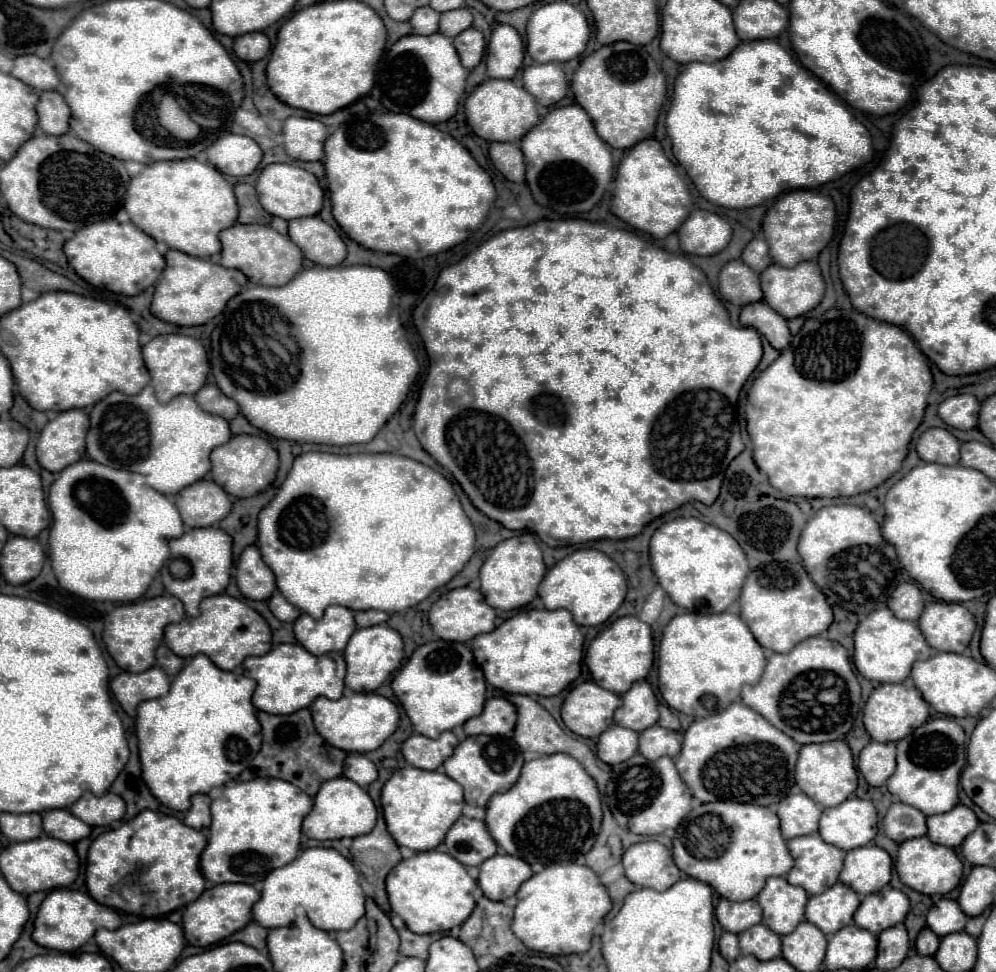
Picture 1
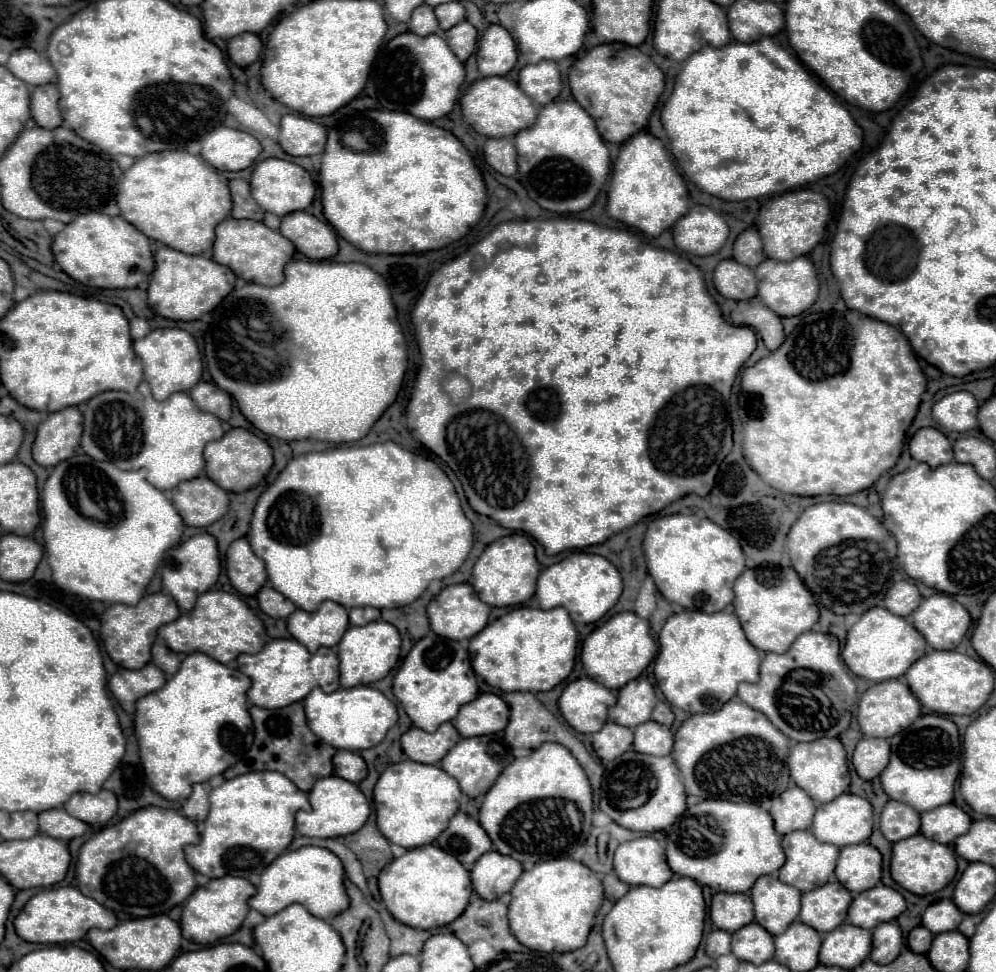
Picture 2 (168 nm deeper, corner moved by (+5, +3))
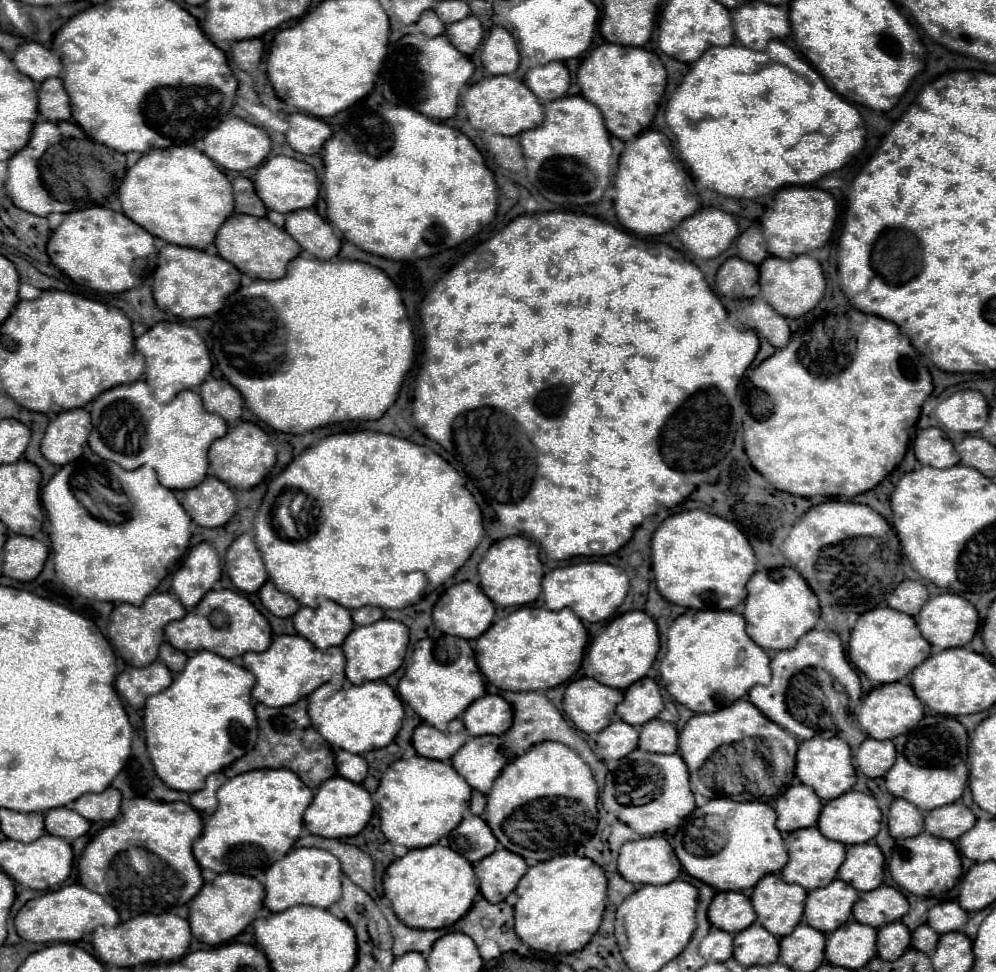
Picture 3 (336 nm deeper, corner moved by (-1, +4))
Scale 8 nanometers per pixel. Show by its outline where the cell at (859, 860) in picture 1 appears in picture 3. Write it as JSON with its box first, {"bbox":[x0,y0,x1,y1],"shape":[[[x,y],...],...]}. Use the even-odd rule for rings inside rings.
{"bbox":[839,843,881,891],"shape":[[[857,843],[847,849],[847,859],[839,869],[839,877],[859,891],[871,891],[881,885],[881,849],[873,843]]]}

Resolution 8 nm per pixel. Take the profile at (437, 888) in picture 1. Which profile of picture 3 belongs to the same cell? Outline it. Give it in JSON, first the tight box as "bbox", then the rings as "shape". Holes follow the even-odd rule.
{"bbox":[383,843,479,929],"shape":[[[433,843],[421,849],[411,849],[405,857],[395,859],[385,873],[383,887],[401,921],[411,927],[435,929],[451,925],[467,913],[479,891],[479,881],[473,865],[465,861],[465,857],[449,847]]]}

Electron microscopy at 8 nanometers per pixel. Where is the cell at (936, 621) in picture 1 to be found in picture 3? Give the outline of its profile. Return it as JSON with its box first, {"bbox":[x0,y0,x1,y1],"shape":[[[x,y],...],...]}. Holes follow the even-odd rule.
{"bbox":[919,593,977,649],"shape":[[[958,593],[935,595],[927,599],[919,611],[919,629],[923,637],[941,649],[967,645],[975,627],[977,611]]]}

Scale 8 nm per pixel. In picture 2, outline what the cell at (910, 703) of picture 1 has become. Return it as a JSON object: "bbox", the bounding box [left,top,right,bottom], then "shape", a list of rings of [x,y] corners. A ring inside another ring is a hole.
{"bbox":[857,680,921,738],"shape":[[[885,680],[879,684],[873,684],[859,700],[857,706],[857,722],[865,736],[869,738],[891,738],[911,726],[915,718],[921,714],[921,704],[909,690],[909,686],[901,680]]]}

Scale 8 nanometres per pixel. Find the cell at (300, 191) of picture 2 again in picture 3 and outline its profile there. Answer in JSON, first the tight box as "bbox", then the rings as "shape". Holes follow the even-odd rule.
{"bbox":[255,155,319,213],"shape":[[[275,155],[267,159],[255,173],[255,187],[263,203],[269,209],[275,209],[281,213],[289,213],[289,211],[303,209],[303,207],[313,207],[319,197],[319,179],[317,179],[315,169],[307,165],[305,161],[299,161],[287,155]]]}

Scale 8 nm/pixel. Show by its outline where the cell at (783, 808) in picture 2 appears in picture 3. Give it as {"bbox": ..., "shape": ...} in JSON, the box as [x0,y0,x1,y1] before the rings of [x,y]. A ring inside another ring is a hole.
{"bbox":[775,783,821,831],"shape":[[[797,783],[777,799],[775,811],[779,815],[777,827],[781,831],[811,827],[817,825],[821,813],[821,799],[817,797],[817,793],[813,793],[813,789]]]}

